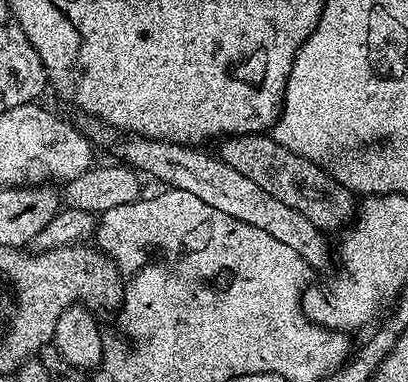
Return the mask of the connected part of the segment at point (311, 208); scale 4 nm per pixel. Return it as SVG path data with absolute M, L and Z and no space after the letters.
M272 134L238 135L226 138L224 143L223 158L227 165L231 165L236 171L243 173L243 177L247 177L247 181L255 181L255 185L259 185L259 189L272 191L275 197L279 197L279 201L299 209L299 213L303 213L303 217L307 217L307 221L311 221L322 231L332 233L336 227L344 228L354 218L354 192L349 191L340 181L334 179L326 168L312 163L302 155L295 154L294 151L282 150L280 152L281 160L278 161L277 168L273 171L275 144Z

